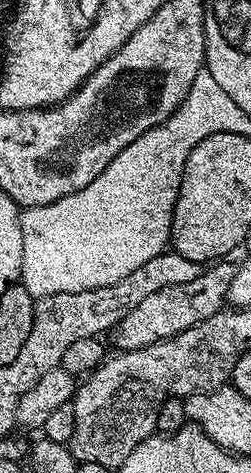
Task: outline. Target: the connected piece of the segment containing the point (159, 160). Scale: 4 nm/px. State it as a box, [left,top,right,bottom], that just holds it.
[19,67,223,299]

